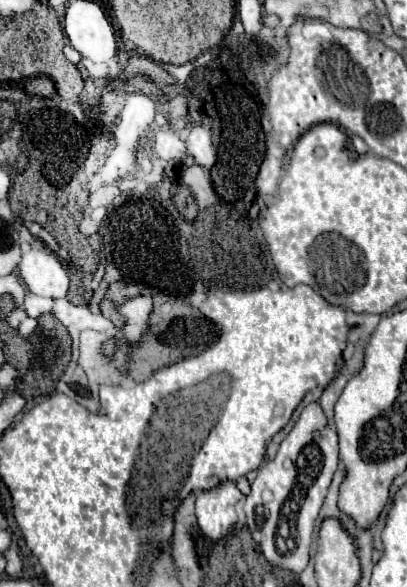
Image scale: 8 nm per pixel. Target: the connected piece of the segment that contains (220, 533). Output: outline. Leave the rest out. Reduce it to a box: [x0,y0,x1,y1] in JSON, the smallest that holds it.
[196,481,242,543]

